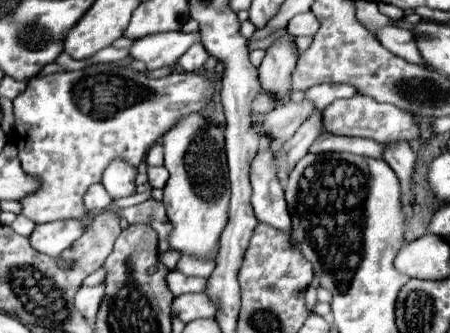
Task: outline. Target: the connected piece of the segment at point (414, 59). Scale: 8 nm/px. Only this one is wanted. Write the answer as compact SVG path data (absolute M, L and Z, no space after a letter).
M385 26L381 30L377 30L377 40L395 56L401 56L405 60L409 60L411 64L421 64L427 66L425 62L421 62L421 54L417 52L413 34L409 30L397 28L397 26Z

